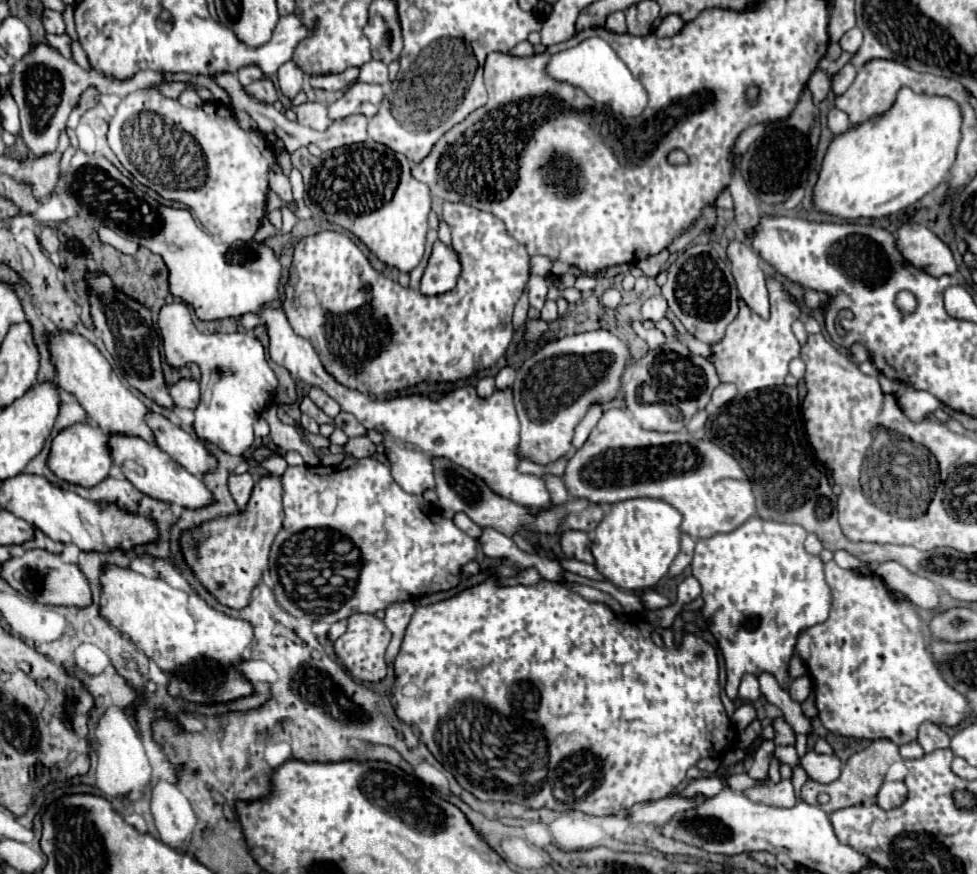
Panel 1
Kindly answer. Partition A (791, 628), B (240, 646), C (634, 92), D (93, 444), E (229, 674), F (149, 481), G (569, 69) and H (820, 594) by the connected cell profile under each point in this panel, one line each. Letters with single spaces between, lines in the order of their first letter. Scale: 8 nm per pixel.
A H
B E
C G
D
F

